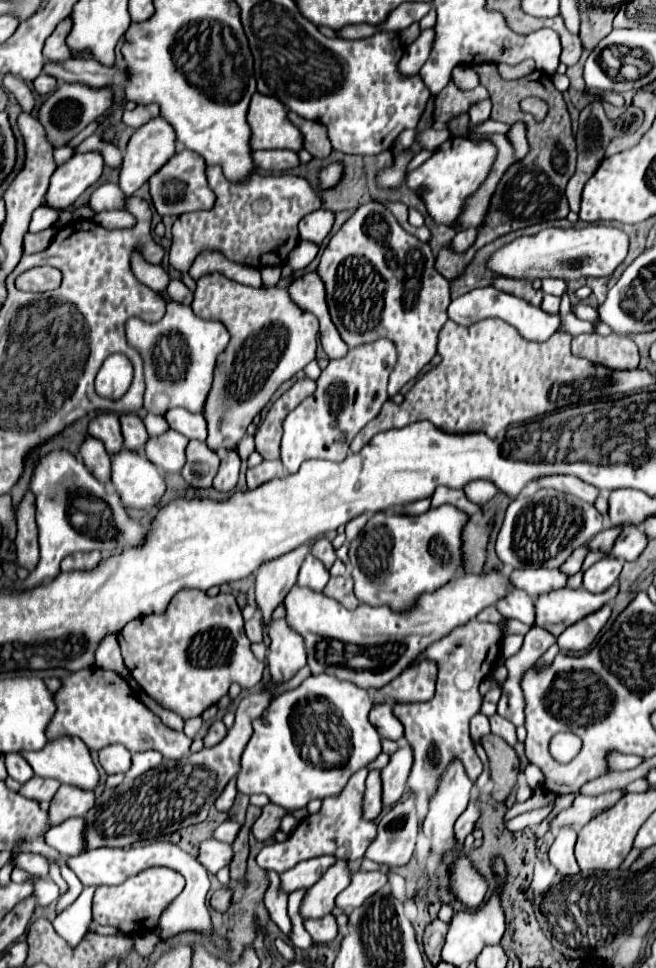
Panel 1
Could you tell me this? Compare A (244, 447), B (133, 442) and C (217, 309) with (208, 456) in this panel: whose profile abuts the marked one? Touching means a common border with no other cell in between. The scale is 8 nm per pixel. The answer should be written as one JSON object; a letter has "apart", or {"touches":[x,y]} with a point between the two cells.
{"A":"apart","B":"apart","C":{"touches":[211,448]}}

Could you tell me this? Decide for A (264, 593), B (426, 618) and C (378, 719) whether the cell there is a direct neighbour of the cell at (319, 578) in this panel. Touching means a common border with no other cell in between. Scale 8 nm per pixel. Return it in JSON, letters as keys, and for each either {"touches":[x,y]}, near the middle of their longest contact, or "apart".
{"A":{"touches":[299,568]},"B":{"touches":[308,588]},"C":"apart"}

